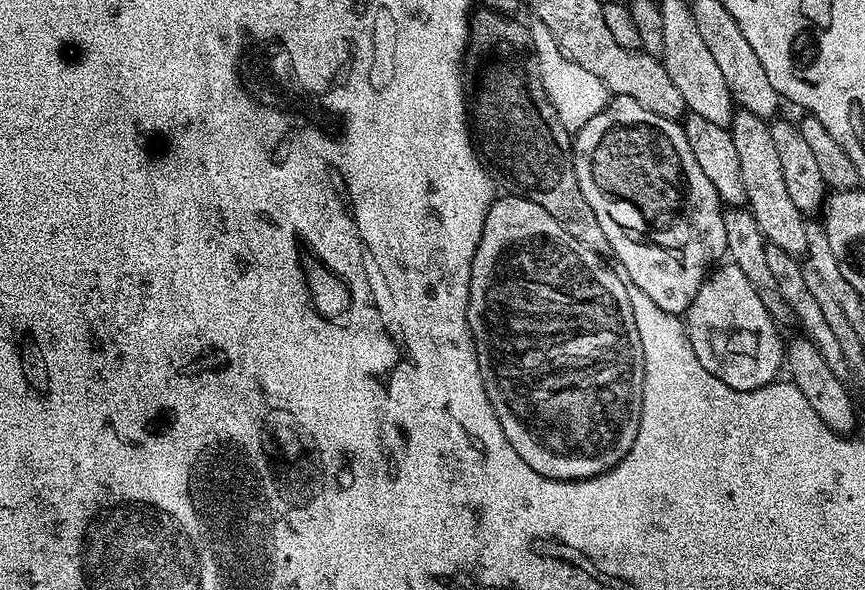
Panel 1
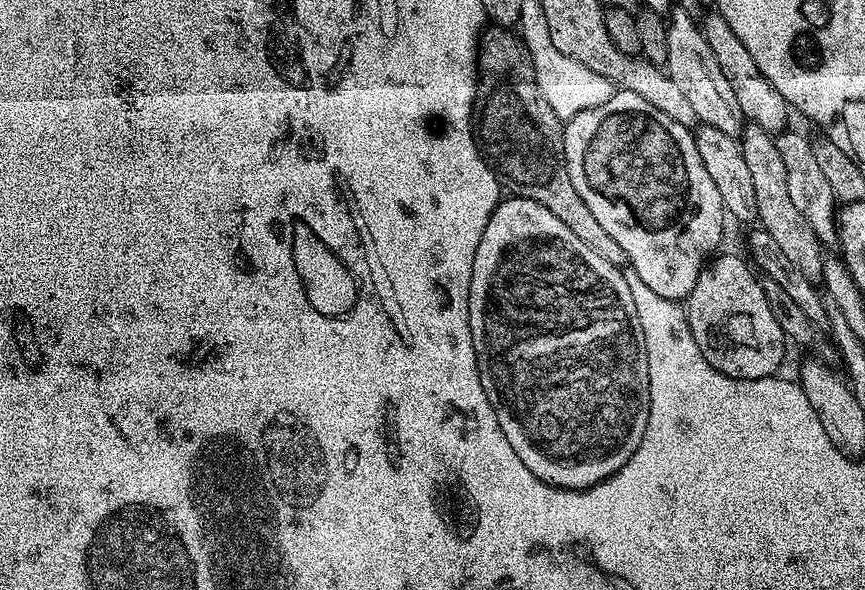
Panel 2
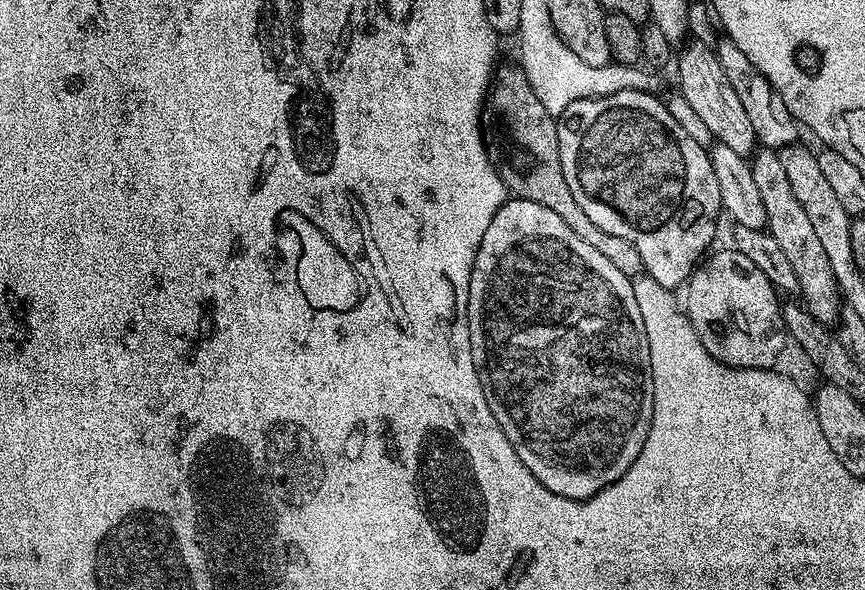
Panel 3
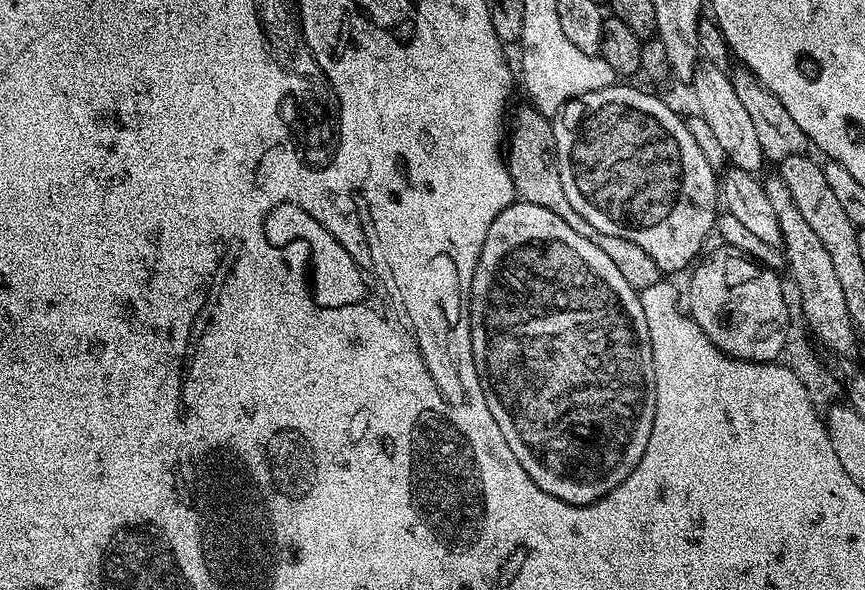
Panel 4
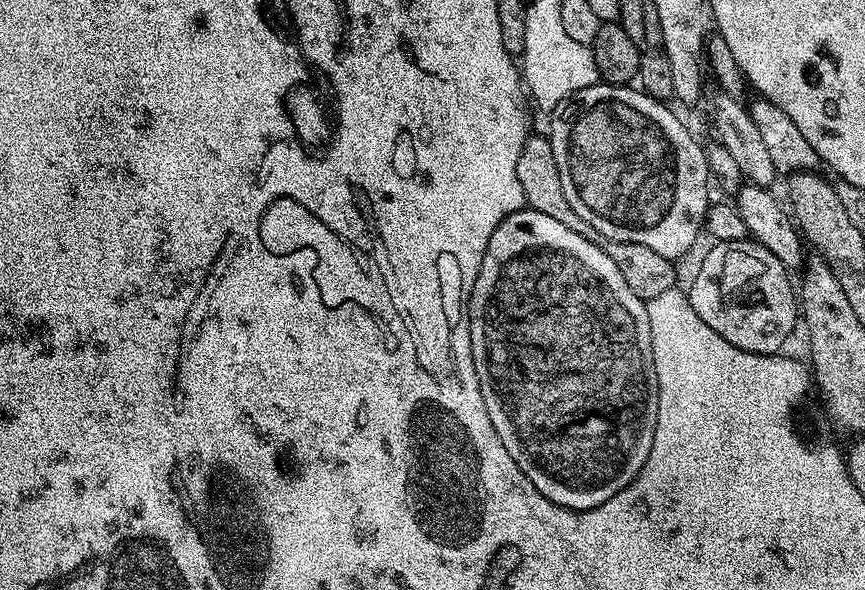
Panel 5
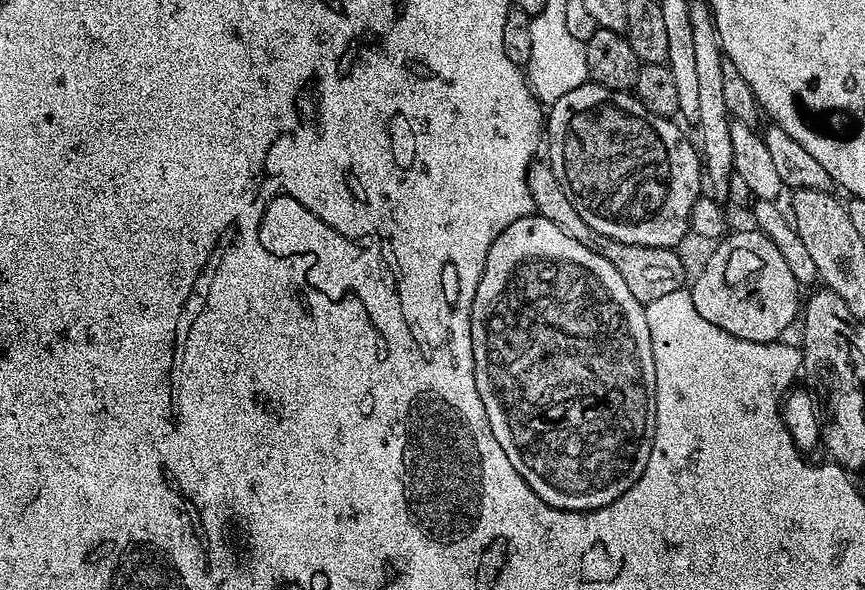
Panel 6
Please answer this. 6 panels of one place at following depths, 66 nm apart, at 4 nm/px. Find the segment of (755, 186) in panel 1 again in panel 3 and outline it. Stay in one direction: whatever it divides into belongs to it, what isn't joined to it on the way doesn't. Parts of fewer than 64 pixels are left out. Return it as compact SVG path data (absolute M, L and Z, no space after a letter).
M761 147L751 157L750 163L754 183L758 186L758 194L762 194L762 206L768 215L766 231L775 238L778 246L782 246L786 258L790 258L790 266L794 266L794 274L798 274L799 299L818 322L835 325L840 319L842 307L840 287L834 278L834 270L830 270L830 261L826 258L826 250L818 239L818 233L814 231L810 217L806 210L802 210L802 205L790 186L790 178L782 166L779 151Z

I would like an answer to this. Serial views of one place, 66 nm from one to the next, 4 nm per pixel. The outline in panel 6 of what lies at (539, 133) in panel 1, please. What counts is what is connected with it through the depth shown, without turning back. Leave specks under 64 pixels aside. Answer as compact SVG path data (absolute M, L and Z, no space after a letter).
M534 162L530 165L528 189L535 215L554 222L558 230L570 234L574 242L582 242L586 250L594 250L594 254L602 254L602 258L606 258L606 262L610 262L610 266L614 266L614 270L622 274L622 279L626 281L630 294L634 294L634 298L638 298L641 304L654 302L654 298L677 295L683 289L680 287L684 284L684 260L679 256L679 251L618 242L614 238L606 238L606 234L598 234L594 226L586 226L586 222L582 222L582 214L578 214L578 210L574 210L574 206L566 198L562 186L556 180L551 164Z

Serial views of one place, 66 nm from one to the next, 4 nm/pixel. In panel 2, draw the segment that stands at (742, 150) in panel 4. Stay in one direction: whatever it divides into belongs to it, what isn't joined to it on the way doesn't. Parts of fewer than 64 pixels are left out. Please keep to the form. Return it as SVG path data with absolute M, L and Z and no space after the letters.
M676 6L671 9L666 23L668 26L666 34L668 76L674 78L674 82L678 82L679 88L686 94L686 99L690 101L690 106L694 109L700 124L715 126L717 130L722 130L725 134L739 137L746 123L742 106L738 106L738 98L734 98L734 90L730 87L726 74L722 74L718 66L718 58L714 58L714 54L710 51L703 27L698 23L697 17Z

